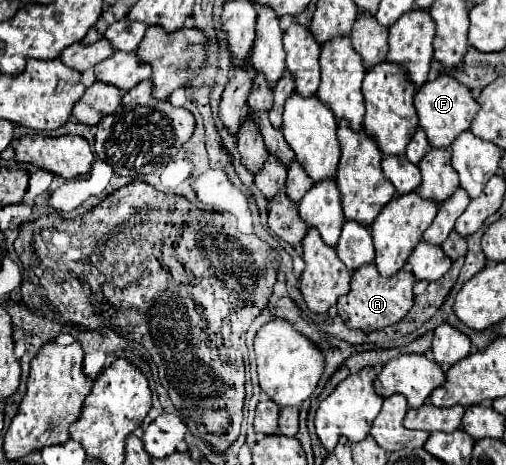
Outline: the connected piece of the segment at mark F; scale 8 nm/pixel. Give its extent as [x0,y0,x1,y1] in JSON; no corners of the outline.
[415,75,479,149]

